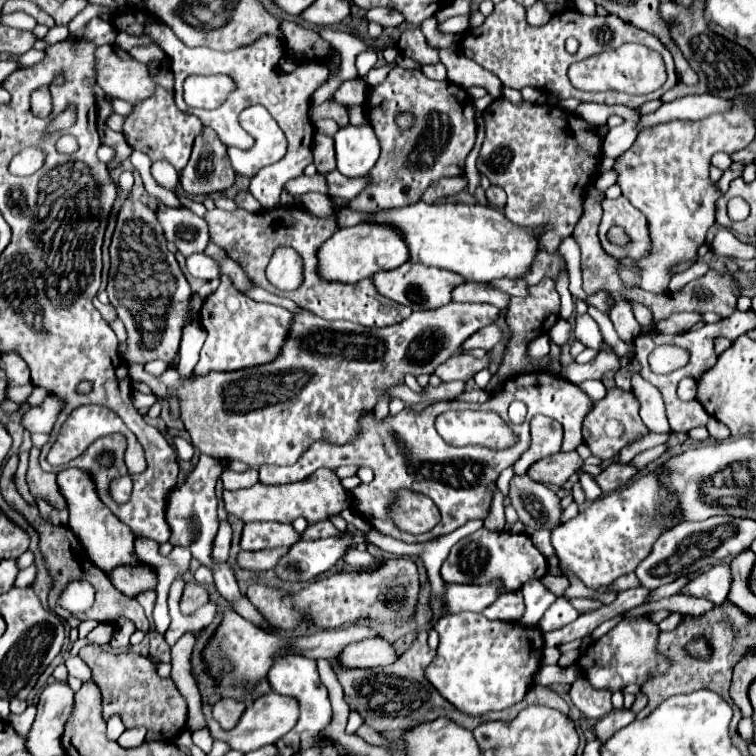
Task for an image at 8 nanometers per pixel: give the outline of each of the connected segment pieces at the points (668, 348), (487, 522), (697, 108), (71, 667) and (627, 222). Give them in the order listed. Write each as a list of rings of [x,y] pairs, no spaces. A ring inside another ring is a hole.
[[[660,345],[650,353],[650,367],[654,373],[670,373],[682,365],[686,365],[690,359],[686,349],[676,345]]]
[[[496,491],[496,493],[498,493],[498,499],[492,501],[490,513],[484,519],[484,527],[492,529],[492,531],[502,531],[504,525],[506,525],[506,519],[504,519],[504,497],[502,497],[500,491]]]
[[[686,95],[672,103],[664,103],[660,109],[656,109],[650,115],[642,115],[636,125],[636,133],[648,127],[654,127],[658,123],[674,121],[674,119],[704,119],[712,113],[730,111],[732,107],[734,105],[730,99],[710,97],[710,95]]]
[[[68,657],[66,661],[64,661],[64,665],[68,667],[68,671],[70,671],[70,675],[74,675],[74,677],[78,677],[78,679],[82,679],[82,681],[88,681],[90,679],[90,667],[80,659],[80,657]]]
[[[626,197],[604,199],[602,209],[604,209],[604,215],[602,215],[600,233],[598,233],[602,249],[614,259],[620,259],[620,257],[640,259],[640,257],[644,257],[644,253],[650,251],[650,235],[648,235],[646,217],[636,207],[632,207],[632,203]],[[612,225],[622,225],[628,231],[628,235],[632,239],[630,249],[618,249],[606,241],[606,231]]]

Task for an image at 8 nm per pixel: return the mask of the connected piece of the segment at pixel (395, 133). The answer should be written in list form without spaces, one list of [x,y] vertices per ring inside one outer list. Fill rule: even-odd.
[[[394,67],[380,85],[368,89],[364,109],[368,111],[370,125],[376,129],[382,153],[374,169],[366,175],[366,189],[348,201],[348,209],[360,213],[376,213],[382,209],[406,207],[422,201],[424,191],[438,179],[464,175],[466,157],[476,143],[476,109],[464,87],[448,79],[432,81],[418,69]],[[398,111],[414,113],[416,125],[410,131],[400,131],[396,127],[394,115]],[[406,177],[412,177],[412,181]]]

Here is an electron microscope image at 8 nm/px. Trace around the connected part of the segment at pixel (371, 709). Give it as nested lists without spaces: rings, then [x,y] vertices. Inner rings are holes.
[[[424,629],[392,665],[374,669],[340,669],[332,661],[332,669],[338,675],[350,709],[356,709],[366,725],[372,725],[376,731],[398,731],[434,721],[436,717],[454,719],[454,705],[440,697],[424,677],[424,669],[430,665],[434,655],[436,651],[428,647],[428,629]]]

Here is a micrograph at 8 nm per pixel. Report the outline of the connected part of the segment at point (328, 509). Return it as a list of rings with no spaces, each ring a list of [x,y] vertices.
[[[316,469],[306,481],[290,485],[266,485],[258,481],[256,485],[240,491],[224,491],[224,509],[228,515],[238,517],[244,523],[252,521],[278,521],[292,523],[296,517],[306,517],[308,523],[324,521],[332,513],[340,513],[350,507],[350,493],[340,485],[340,479],[332,469]]]

